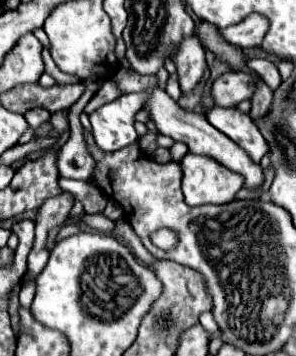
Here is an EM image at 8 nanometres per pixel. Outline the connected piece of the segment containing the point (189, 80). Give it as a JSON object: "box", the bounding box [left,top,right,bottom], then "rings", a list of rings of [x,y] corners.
{"box":[172,35,206,91],"rings":[[[196,35],[182,39],[182,45],[172,55],[172,61],[178,69],[182,91],[194,89],[194,85],[198,85],[198,81],[202,79],[202,73],[204,73],[204,67],[206,67],[204,47],[202,47],[200,39]]]}

